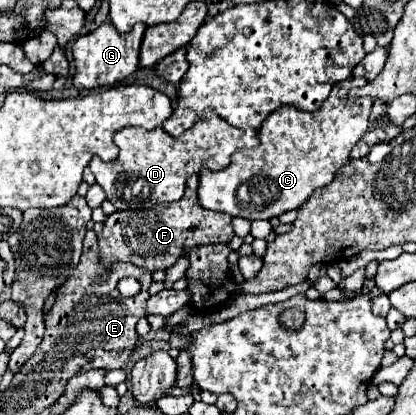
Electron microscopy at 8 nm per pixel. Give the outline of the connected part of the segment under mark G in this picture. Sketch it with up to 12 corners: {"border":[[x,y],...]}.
{"border":[[112,23],[72,45],[74,87],[94,89],[138,67],[144,23]]}

